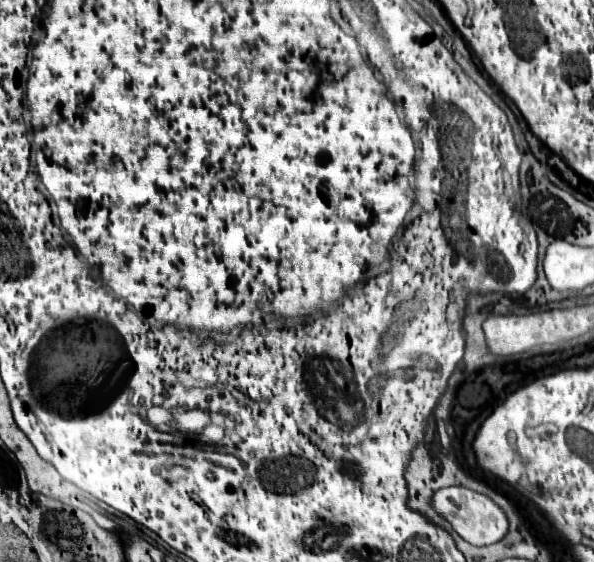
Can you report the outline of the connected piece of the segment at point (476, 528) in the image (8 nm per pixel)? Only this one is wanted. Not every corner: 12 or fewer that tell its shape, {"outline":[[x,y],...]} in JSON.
{"outline":[[463,486],[441,488],[429,504],[473,546],[507,534],[503,510]]}

